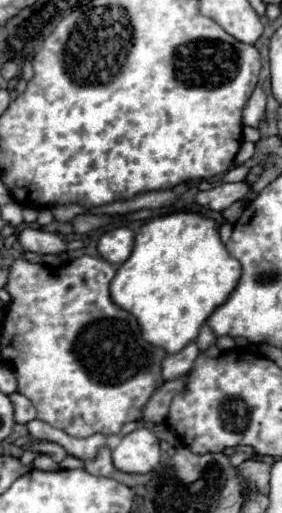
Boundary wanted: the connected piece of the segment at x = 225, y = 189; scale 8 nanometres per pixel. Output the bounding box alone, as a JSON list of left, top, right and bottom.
[196,183,248,211]

